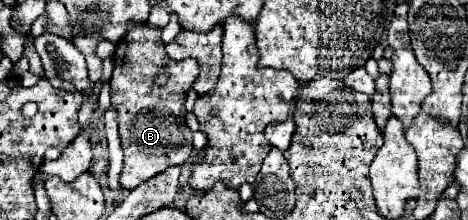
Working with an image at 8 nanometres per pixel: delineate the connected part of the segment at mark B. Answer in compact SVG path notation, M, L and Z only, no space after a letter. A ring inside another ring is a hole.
M129 21L127 33L117 43L113 55L113 75L109 85L111 103L117 109L121 145L125 151L123 171L119 177L119 183L125 189L135 189L171 165L187 163L193 153L193 131L185 123L185 95L199 75L199 65L193 59L169 59L161 31L161 27L151 27L149 23ZM161 67L169 69L169 81L163 87L157 87L153 77Z

